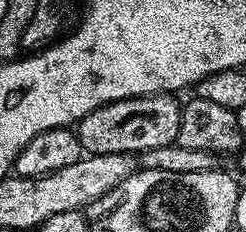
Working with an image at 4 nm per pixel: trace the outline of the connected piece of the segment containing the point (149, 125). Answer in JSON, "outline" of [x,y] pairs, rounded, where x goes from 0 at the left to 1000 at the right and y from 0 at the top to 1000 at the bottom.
{"outline":[[[602,405],[585,422],[508,422],[488,440],[459,440],[447,457],[358,483],[358,500],[329,509],[309,534],[309,573],[337,651],[374,664],[541,664],[573,668],[602,647],[630,647],[654,629],[695,625],[724,586],[728,444],[703,440],[691,405]]]}

